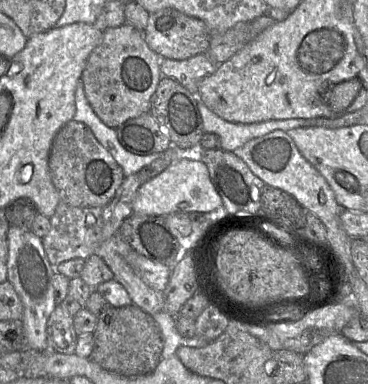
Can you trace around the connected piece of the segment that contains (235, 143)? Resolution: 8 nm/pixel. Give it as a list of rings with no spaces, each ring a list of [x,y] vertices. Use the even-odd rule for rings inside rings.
[[[197,99],[197,105],[204,133],[216,134],[220,139],[220,149],[224,151],[235,152],[247,141],[275,130],[287,132],[299,127],[317,126],[317,118],[284,119],[251,124],[231,123],[217,116],[199,99]]]

